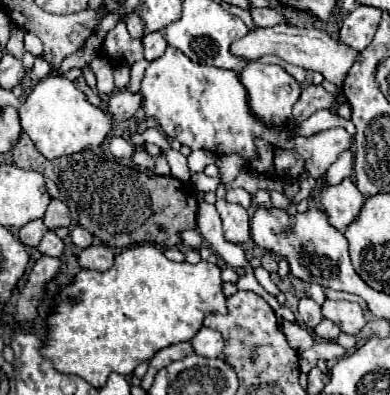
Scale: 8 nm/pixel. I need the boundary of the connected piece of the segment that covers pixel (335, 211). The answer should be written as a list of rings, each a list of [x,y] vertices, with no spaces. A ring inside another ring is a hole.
[[[345,179],[335,187],[325,187],[319,199],[327,213],[329,225],[333,225],[337,231],[345,231],[351,223],[355,223],[365,203],[365,197],[351,179]]]

